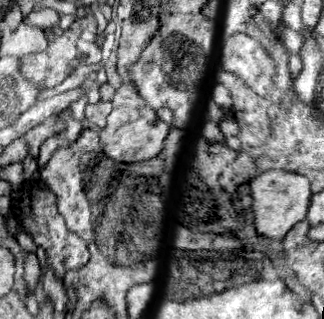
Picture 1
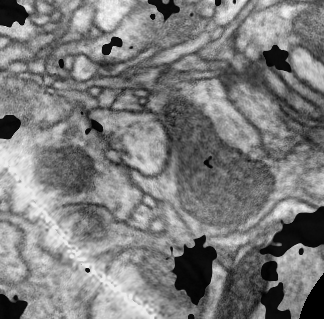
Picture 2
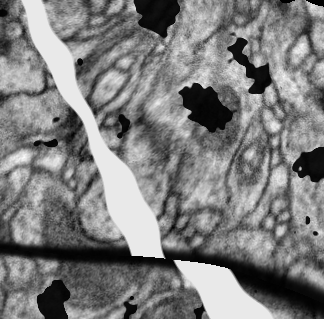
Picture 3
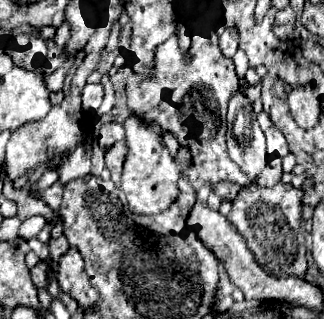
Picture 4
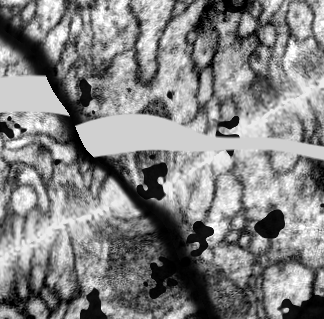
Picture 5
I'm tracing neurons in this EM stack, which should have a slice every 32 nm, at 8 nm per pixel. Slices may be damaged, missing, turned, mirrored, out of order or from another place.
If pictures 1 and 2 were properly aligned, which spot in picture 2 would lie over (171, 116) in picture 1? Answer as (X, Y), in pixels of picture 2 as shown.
(117, 163)

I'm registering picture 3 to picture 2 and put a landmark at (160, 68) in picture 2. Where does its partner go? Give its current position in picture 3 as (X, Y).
(39, 163)

